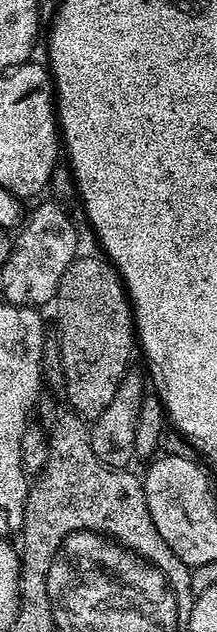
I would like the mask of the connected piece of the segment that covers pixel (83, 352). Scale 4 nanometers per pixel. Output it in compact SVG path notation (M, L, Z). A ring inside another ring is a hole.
M100 254L84 255L74 259L67 273L61 275L55 300L55 327L60 334L66 377L64 398L69 399L73 406L70 408L82 419L92 421L111 405L111 397L115 397L130 370L129 358L133 351L135 355L135 324L133 309L117 268Z

